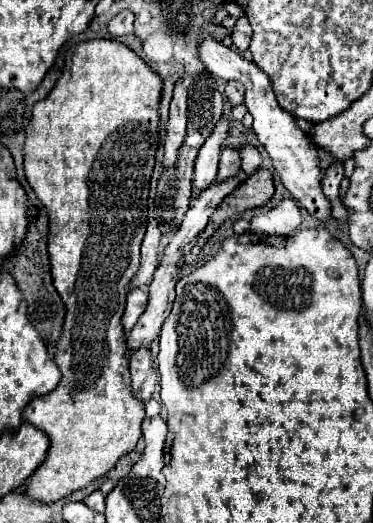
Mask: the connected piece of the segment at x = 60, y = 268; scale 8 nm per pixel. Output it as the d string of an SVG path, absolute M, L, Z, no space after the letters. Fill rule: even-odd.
M116 40L82 42L82 44L78 44L78 46L74 46L66 52L66 66L64 66L64 72L62 72L60 80L56 82L56 86L52 88L48 98L44 98L44 102L36 104L36 110L32 114L32 122L28 126L26 146L24 146L24 170L26 170L28 184L32 186L36 196L42 200L42 204L46 206L48 216L50 216L48 252L50 252L50 262L52 262L52 276L54 276L54 286L56 286L58 294L62 296L62 300L66 304L66 310L68 310L66 320L64 320L64 332L58 340L58 354L56 354L56 364L62 372L60 384L50 394L34 398L22 412L22 420L36 426L38 430L42 430L50 440L46 460L38 466L38 470L34 470L34 474L26 480L26 486L22 490L34 502L52 504L52 502L62 500L64 496L70 496L72 492L78 492L78 490L90 486L94 480L106 476L122 456L132 452L136 448L138 438L142 436L140 426L142 426L142 420L146 418L146 414L144 414L144 404L132 396L130 374L128 374L128 356L124 354L126 338L124 338L124 332L122 332L122 326L120 326L120 318L122 318L122 312L124 312L124 306L126 306L126 286L138 270L140 244L142 244L142 238L144 238L144 232L146 232L148 180L152 176L152 168L154 168L154 160L156 160L156 146L158 146L158 100L160 100L160 90L162 90L160 76L156 72L152 72L146 66L146 62L142 58L138 58L128 46L124 46Z

